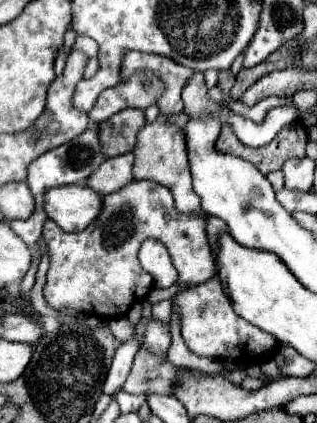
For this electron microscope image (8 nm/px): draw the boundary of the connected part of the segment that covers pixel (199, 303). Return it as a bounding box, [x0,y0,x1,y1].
[171,277,277,365]

